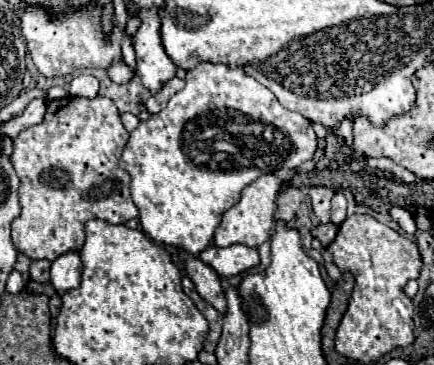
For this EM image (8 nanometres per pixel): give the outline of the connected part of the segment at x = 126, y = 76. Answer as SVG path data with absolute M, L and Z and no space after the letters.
M119 62L119 64L113 64L109 70L109 78L117 84L127 84L133 76L135 76L135 70L129 68L125 62Z

